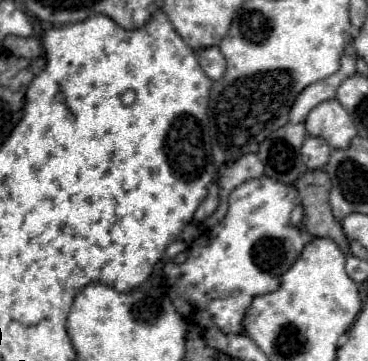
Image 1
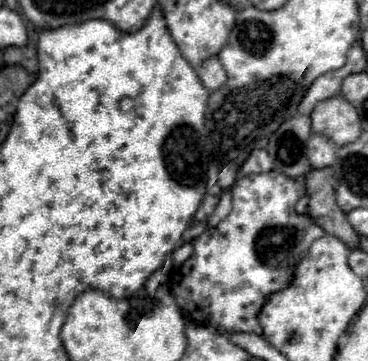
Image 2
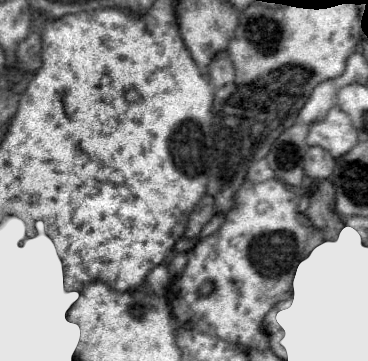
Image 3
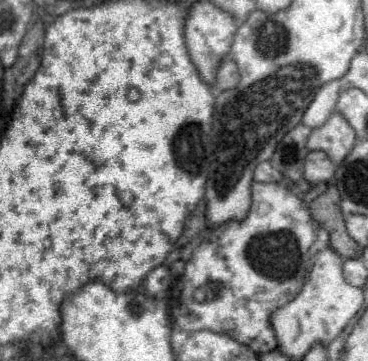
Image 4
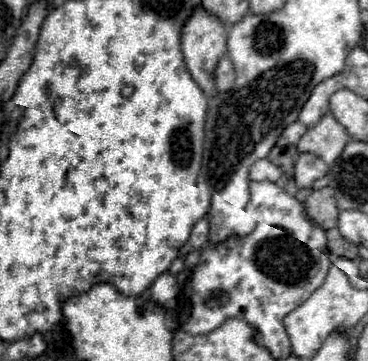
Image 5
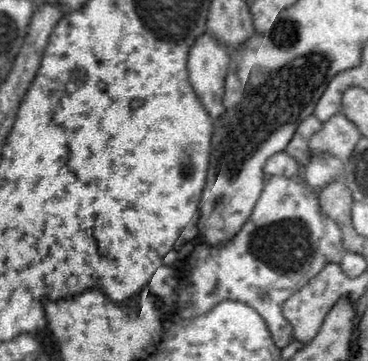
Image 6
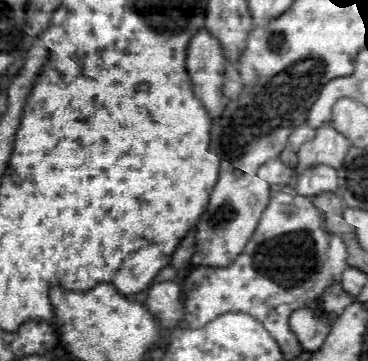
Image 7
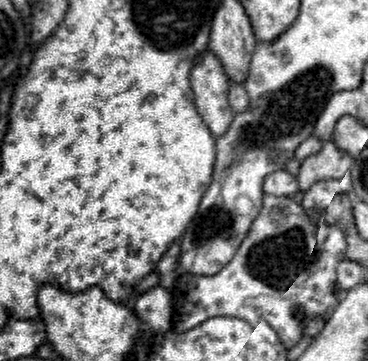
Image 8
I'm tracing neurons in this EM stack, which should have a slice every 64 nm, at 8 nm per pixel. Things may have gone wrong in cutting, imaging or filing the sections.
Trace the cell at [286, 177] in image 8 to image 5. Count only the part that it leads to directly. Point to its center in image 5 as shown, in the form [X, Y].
[262, 170]

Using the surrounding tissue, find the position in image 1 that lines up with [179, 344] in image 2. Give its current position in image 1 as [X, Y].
[175, 352]

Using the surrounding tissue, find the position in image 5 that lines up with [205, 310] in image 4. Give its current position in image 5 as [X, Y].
[213, 313]

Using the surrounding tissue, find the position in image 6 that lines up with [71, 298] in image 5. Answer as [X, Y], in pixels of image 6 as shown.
[59, 305]

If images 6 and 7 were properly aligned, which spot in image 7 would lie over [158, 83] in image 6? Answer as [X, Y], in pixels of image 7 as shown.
[155, 69]

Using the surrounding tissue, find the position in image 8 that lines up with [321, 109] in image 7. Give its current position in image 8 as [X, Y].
[324, 120]

